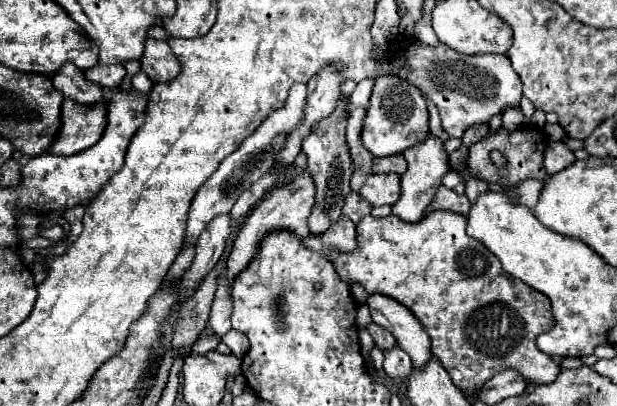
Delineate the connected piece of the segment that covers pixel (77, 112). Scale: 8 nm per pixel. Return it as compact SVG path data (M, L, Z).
M64 100L60 130L48 154L72 156L90 146L94 146L106 128L106 106L104 102L86 108L78 106L74 100Z

